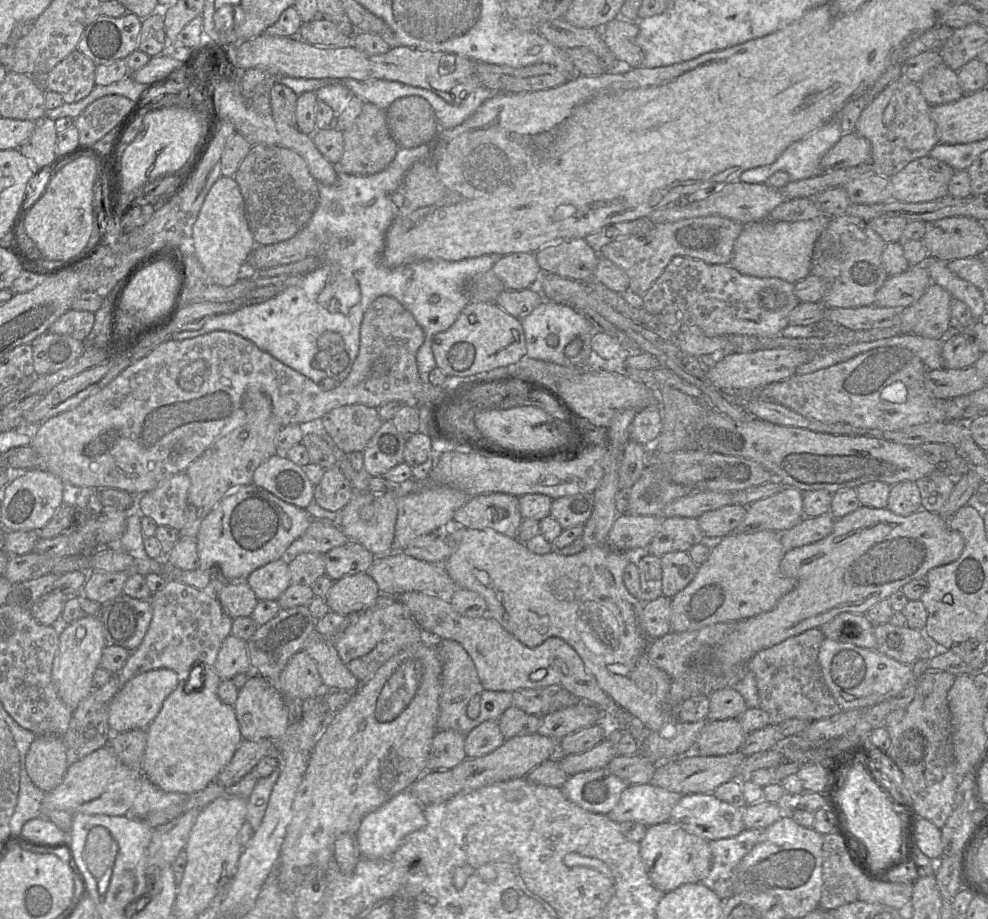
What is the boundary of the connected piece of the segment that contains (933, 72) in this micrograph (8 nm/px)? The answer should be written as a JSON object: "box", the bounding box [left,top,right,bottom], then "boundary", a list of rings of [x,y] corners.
{"box":[917,63,965,106],"boundary":[[[944,63],[931,69],[917,84],[931,106],[952,103],[965,95],[959,85],[957,72]]]}

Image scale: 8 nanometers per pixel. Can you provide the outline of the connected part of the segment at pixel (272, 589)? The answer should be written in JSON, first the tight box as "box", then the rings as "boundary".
{"box":[245,558,292,600],"boundary":[[[287,558],[271,561],[255,569],[245,581],[258,600],[279,599],[292,583]]]}

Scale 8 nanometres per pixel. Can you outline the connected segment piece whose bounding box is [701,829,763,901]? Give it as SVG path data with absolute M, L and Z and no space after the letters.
M745 829L731 838L708 841L712 866L702 884L722 901L733 896L732 876L742 858L760 841L763 830Z

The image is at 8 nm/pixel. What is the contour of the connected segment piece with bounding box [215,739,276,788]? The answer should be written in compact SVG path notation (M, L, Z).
M242 740L234 755L220 771L215 781L227 788L237 783L245 774L253 771L264 756L275 756L276 751L270 740Z

